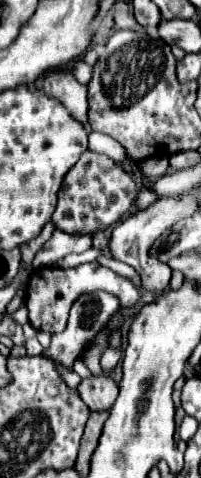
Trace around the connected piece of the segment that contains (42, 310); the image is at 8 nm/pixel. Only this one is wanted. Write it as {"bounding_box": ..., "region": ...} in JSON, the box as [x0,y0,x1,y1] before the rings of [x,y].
{"bounding_box":[26,263,140,333],"region":[[[84,263],[72,269],[58,269],[58,267],[46,267],[36,271],[30,277],[30,283],[26,287],[26,307],[30,311],[30,323],[36,331],[46,331],[46,333],[62,333],[66,329],[68,323],[68,311],[72,307],[72,303],[86,291],[106,291],[112,293],[120,307],[132,307],[138,297],[140,291],[132,285],[132,281],[128,277],[122,277],[118,273],[114,273],[108,267],[102,267],[100,263]]]}

